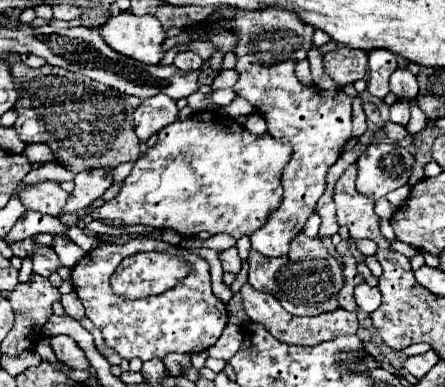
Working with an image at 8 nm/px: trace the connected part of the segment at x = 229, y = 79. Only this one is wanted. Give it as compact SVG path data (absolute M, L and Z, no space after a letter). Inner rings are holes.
M222 70L216 80L212 82L212 88L218 90L218 88L232 88L234 84L238 82L238 72L236 70Z

